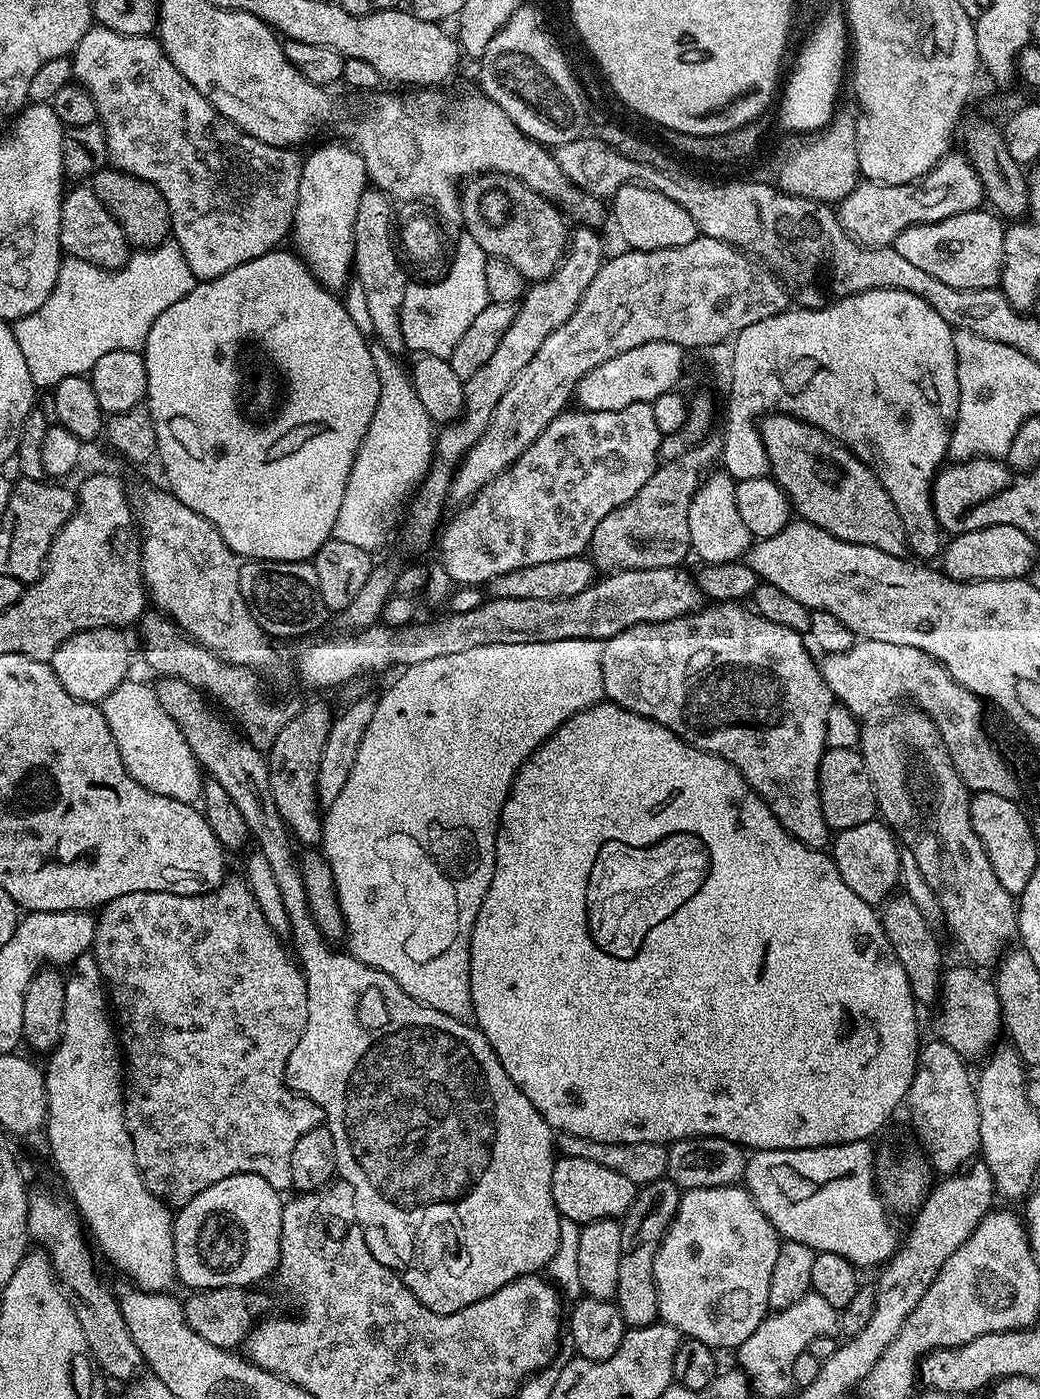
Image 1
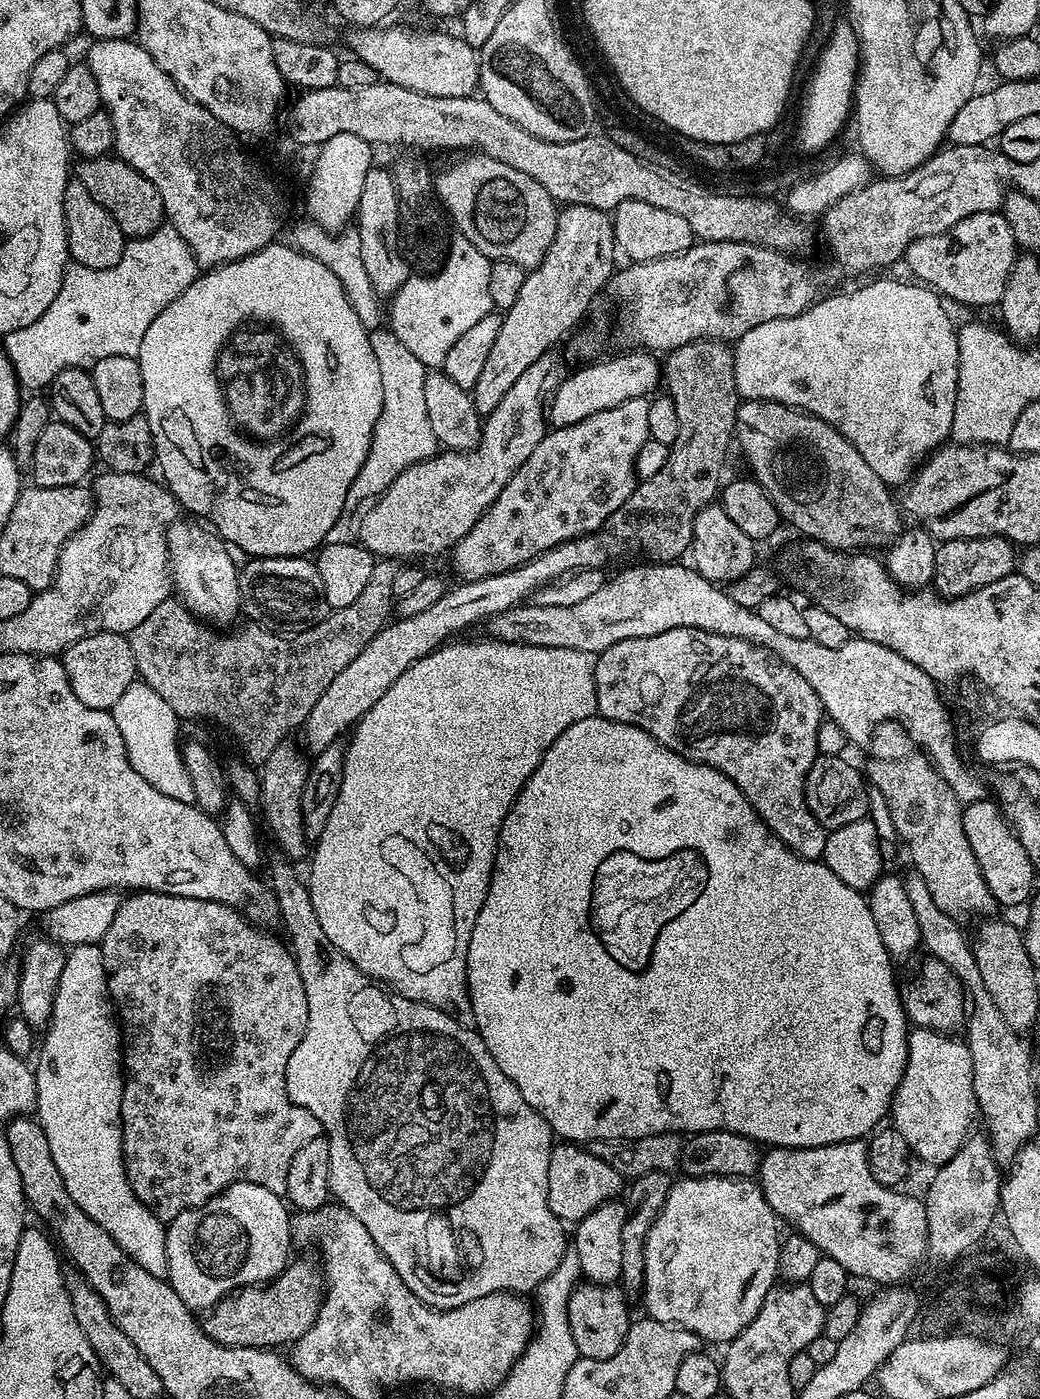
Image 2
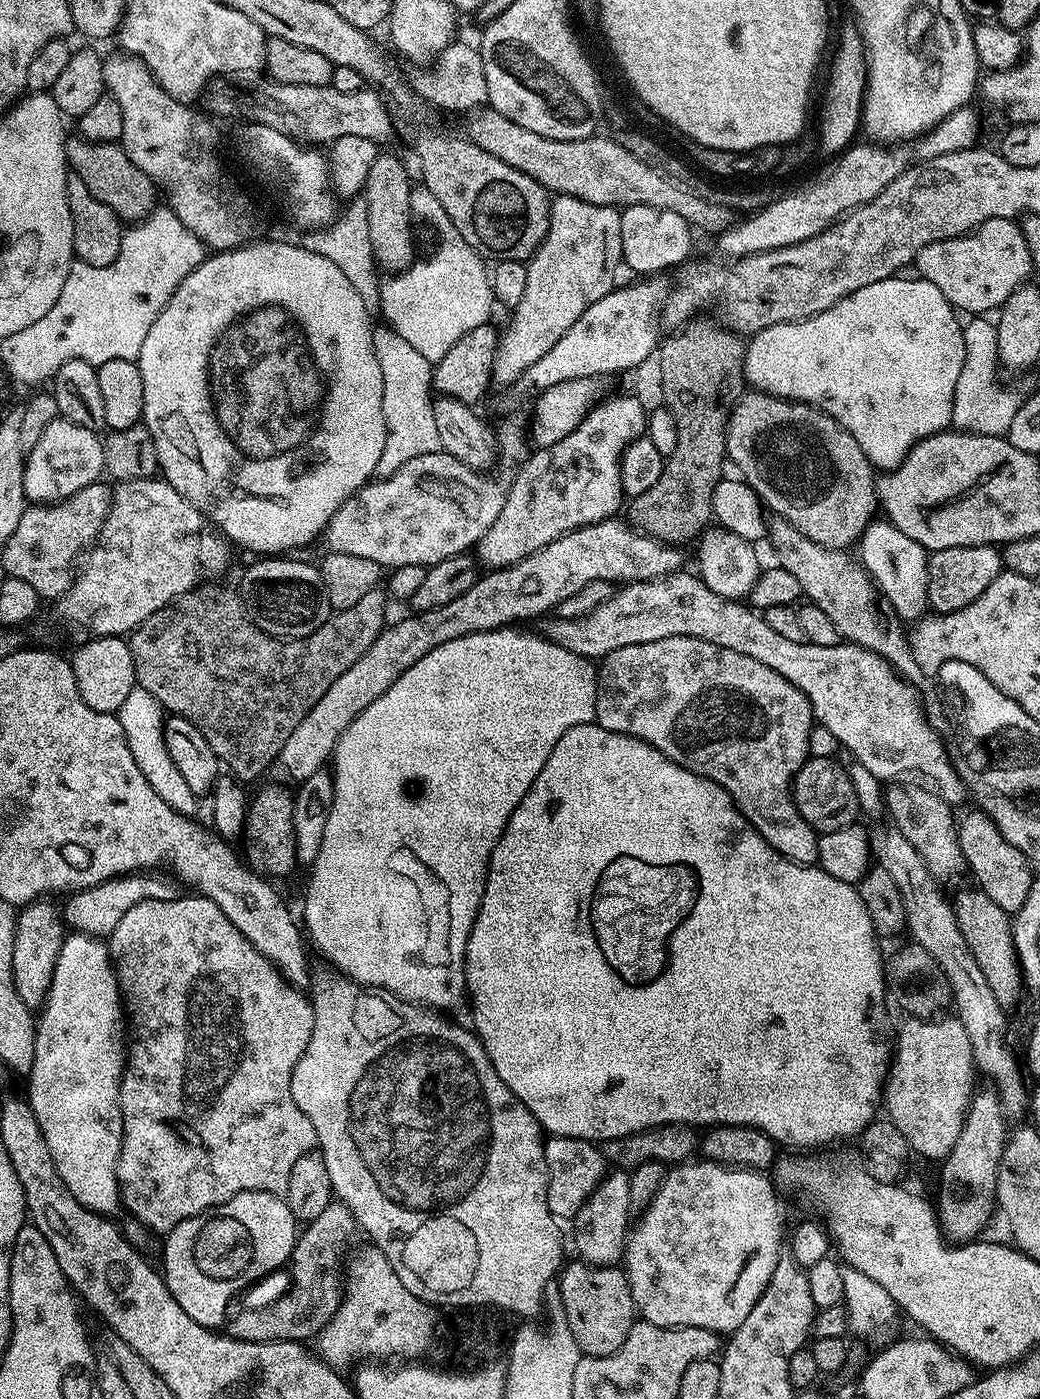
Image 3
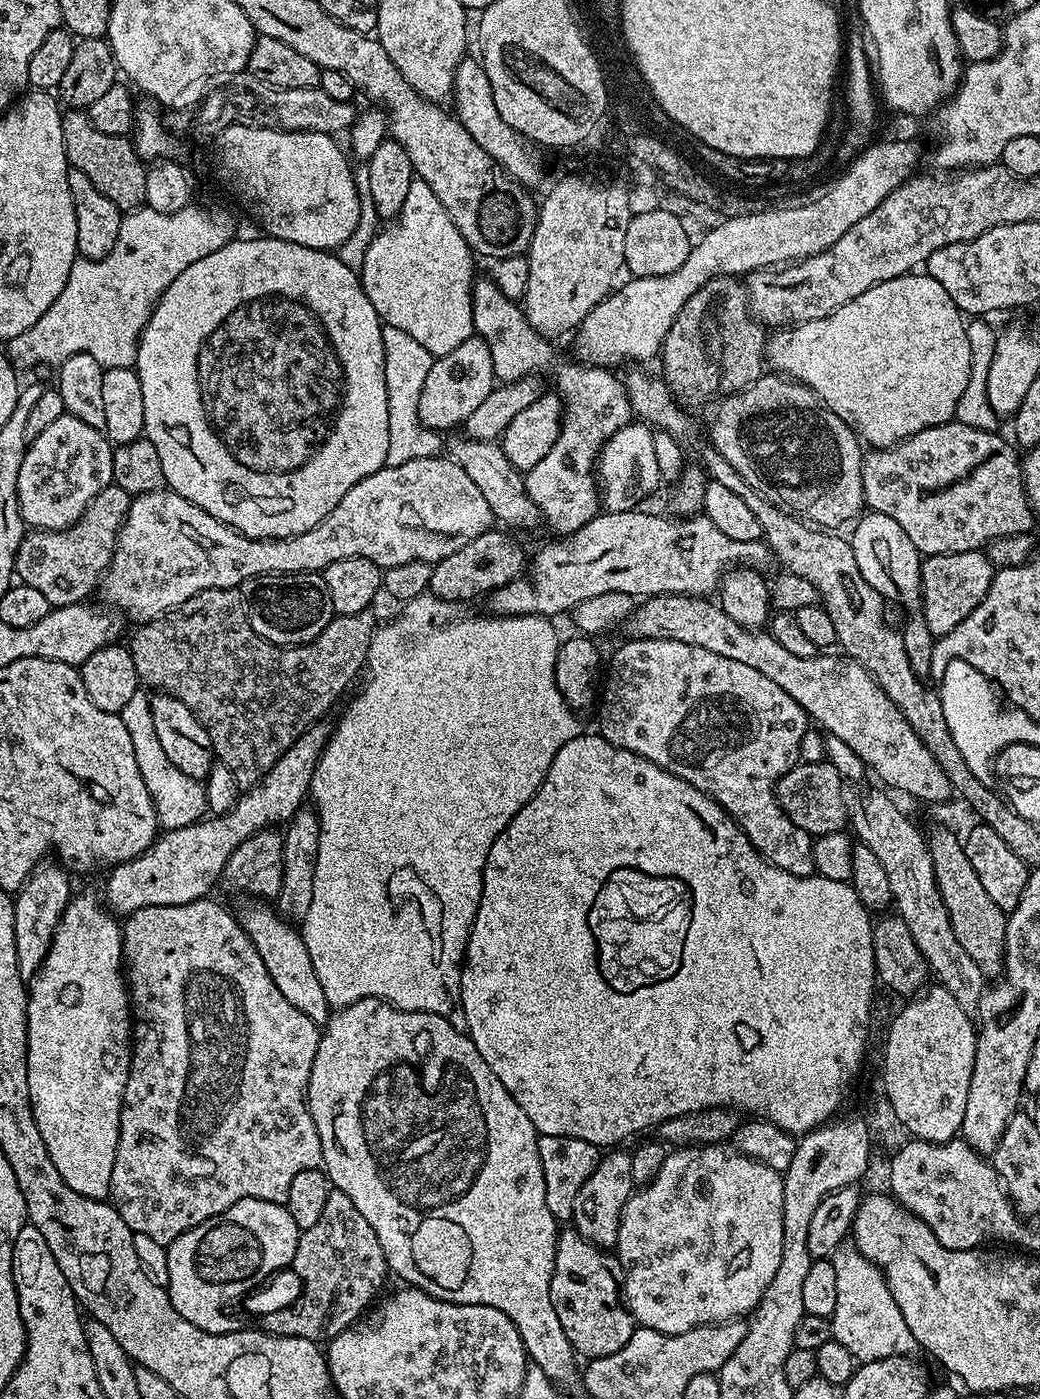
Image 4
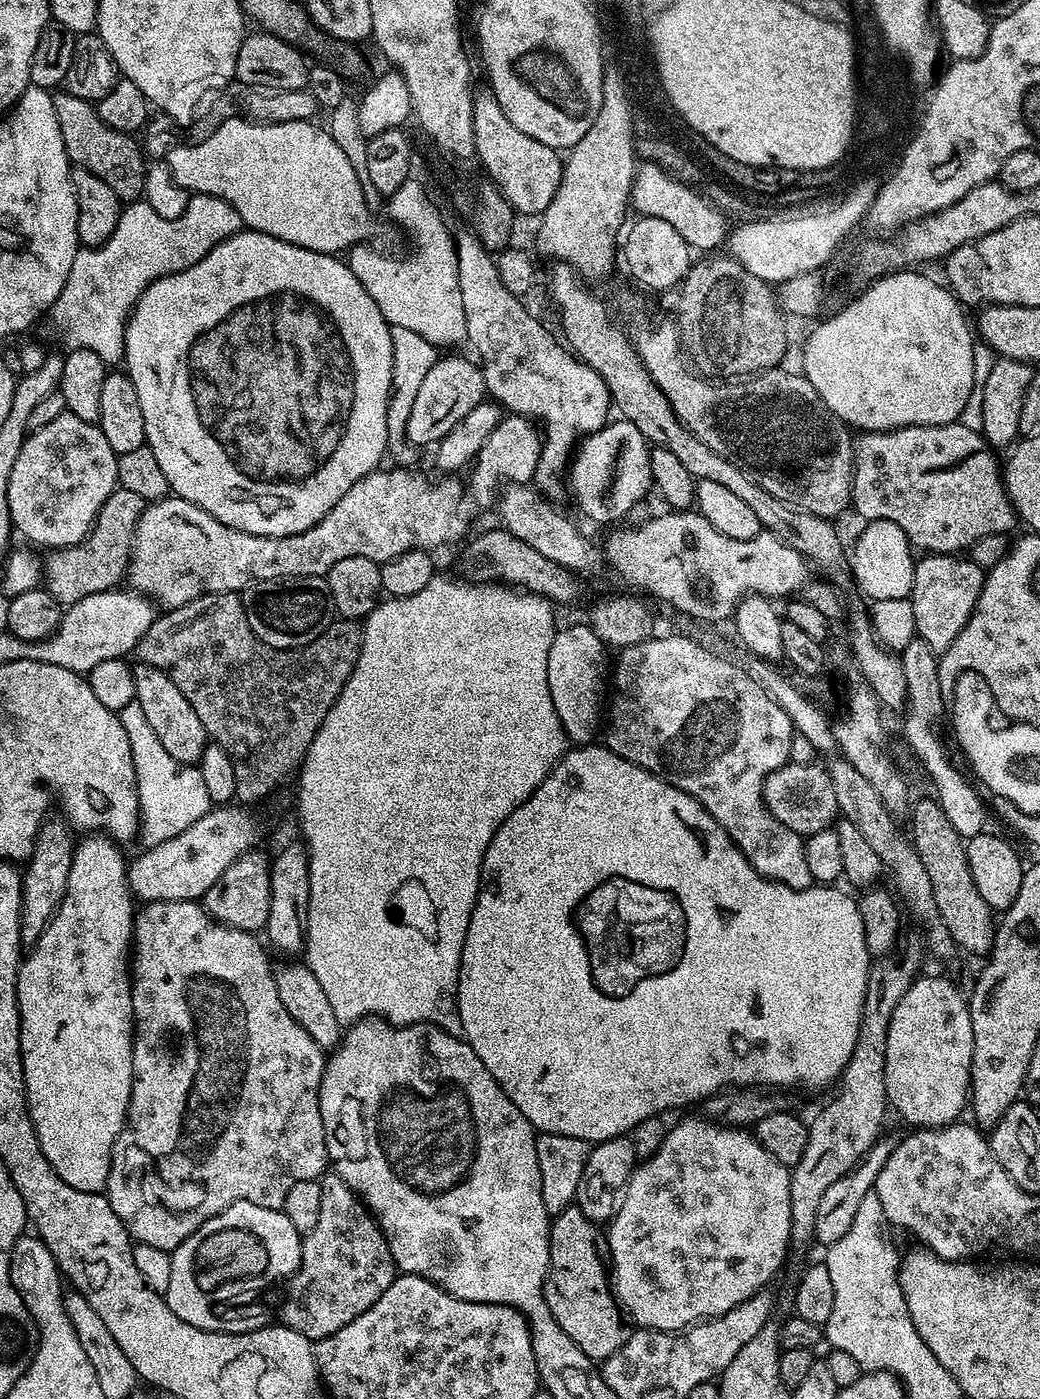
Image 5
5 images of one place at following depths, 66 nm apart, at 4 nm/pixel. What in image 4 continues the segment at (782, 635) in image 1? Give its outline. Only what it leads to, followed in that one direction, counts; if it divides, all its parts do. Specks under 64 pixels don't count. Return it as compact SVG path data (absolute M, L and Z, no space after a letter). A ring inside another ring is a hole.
M628 638L613 654L612 661L609 664L607 661L599 704L599 735L614 746L654 762L718 801L750 843L771 864L786 870L786 874L810 876L816 872L812 853L814 838L806 834L802 826L794 826L776 801L776 783L799 761L802 734L806 734L810 726L810 717L778 682L770 682L770 678L754 670L754 666L734 662L734 658L722 658L722 654L702 650L702 646L677 640Z

